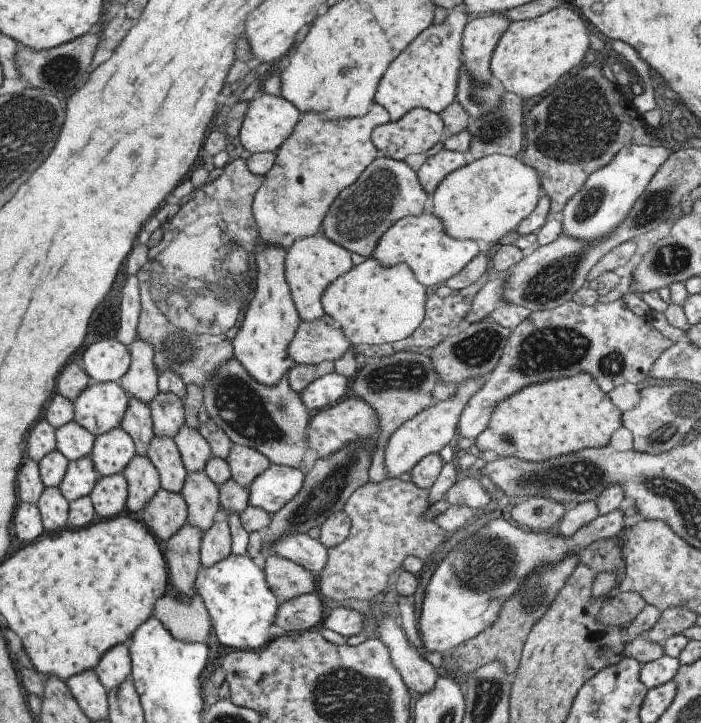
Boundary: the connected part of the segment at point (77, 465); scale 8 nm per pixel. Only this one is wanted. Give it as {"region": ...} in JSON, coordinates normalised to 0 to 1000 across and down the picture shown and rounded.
{"region":[[[127,631],[97,638],[90,661],[84,668],[84,680],[100,696],[127,683],[141,656],[134,649]]]}

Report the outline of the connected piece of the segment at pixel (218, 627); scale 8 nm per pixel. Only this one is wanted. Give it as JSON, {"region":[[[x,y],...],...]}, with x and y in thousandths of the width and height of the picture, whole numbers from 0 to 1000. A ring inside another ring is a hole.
{"region":[[[327,765],[321,772],[310,776],[305,781],[295,786],[287,784],[280,791],[277,799],[277,822],[284,830],[290,831],[291,840],[301,858],[304,874],[315,891],[324,896],[358,898],[367,899],[377,895],[387,884],[381,876],[381,867],[388,863],[395,840],[397,830],[379,809],[375,790],[350,768],[334,768]]]}

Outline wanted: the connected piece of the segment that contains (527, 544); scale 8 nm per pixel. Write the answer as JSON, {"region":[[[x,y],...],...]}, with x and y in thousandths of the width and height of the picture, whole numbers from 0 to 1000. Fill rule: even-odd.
{"region":[[[883,705],[874,707],[849,715],[810,743],[793,732],[785,733],[786,737],[743,733],[719,718],[682,723],[676,736],[658,743],[658,750],[645,755],[623,779],[606,811],[595,858],[603,893],[632,905],[680,880],[705,863],[710,849],[733,828],[732,822],[757,793],[795,781],[810,765],[826,770],[843,750],[877,741],[896,721]]]}

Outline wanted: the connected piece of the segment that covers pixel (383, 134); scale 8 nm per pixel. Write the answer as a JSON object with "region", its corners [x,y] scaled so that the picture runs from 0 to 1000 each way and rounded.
{"region":[[[592,148],[575,158],[569,166],[552,167],[535,174],[529,181],[528,192],[536,205],[538,216],[558,217],[575,223],[582,213],[598,213],[612,207],[625,194],[636,187],[629,162],[613,152]]]}

